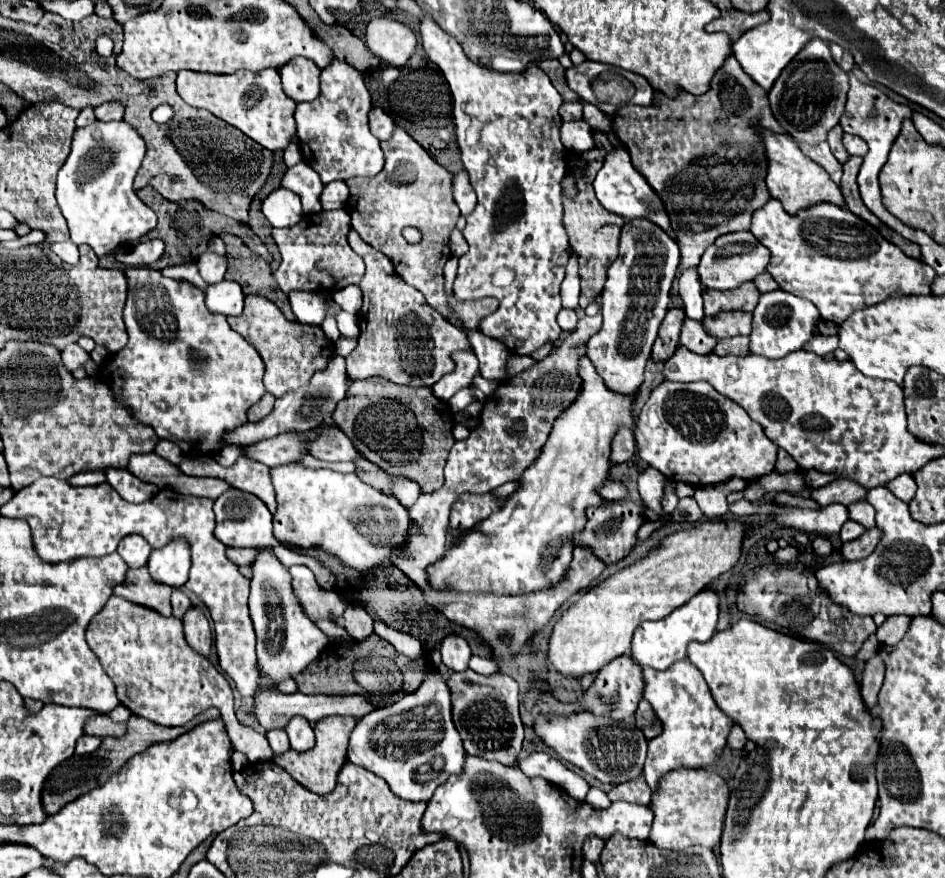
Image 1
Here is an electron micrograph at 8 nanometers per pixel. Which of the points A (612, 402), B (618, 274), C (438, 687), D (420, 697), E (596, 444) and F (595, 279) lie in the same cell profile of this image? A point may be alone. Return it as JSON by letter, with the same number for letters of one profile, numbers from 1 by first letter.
{"A":1,"B":2,"C":3,"D":3,"E":1,"F":4}

